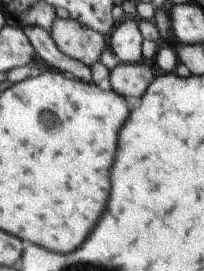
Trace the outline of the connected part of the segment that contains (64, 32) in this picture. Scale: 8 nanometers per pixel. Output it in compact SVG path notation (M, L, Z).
M56 17L47 33L60 53L77 59L88 67L99 61L100 52L104 49L104 37L101 33L82 27L70 17Z

